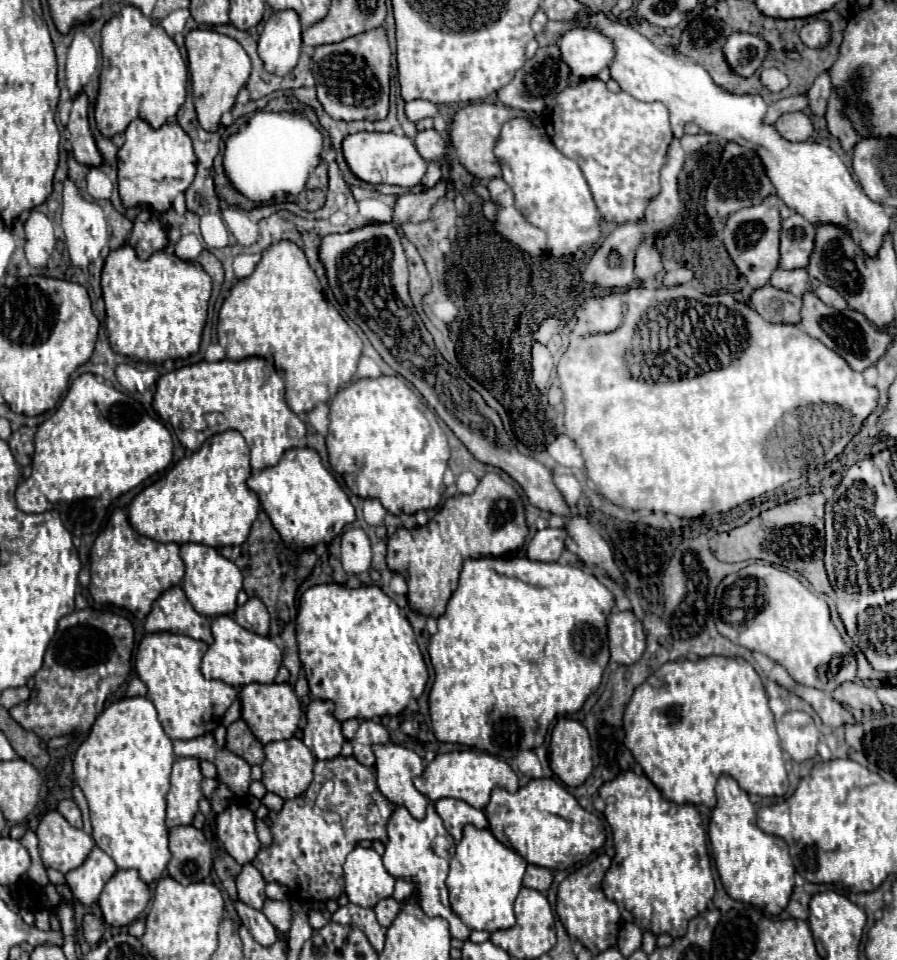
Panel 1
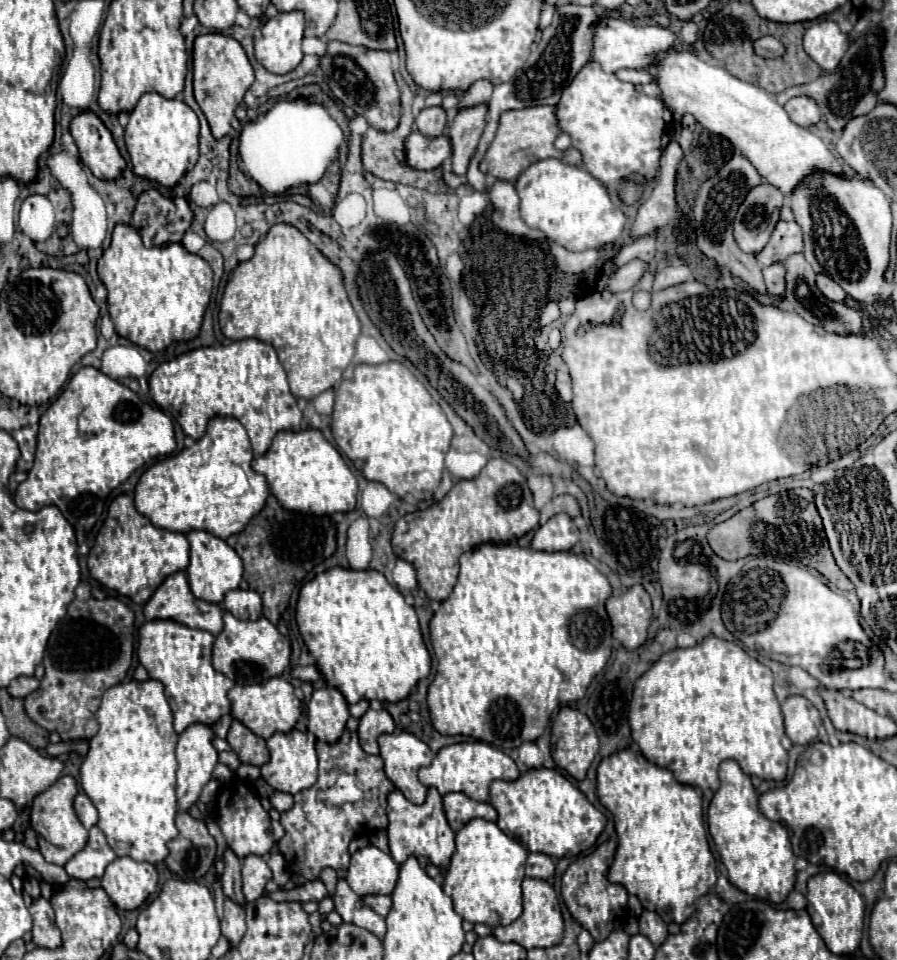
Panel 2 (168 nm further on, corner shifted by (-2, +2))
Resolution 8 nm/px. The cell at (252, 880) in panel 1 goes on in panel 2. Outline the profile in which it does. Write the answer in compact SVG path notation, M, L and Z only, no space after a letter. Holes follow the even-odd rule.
M260 856L244 858L242 880L244 880L244 896L248 902L254 902L264 894L264 886L270 878L272 878L272 872L264 858L260 858Z

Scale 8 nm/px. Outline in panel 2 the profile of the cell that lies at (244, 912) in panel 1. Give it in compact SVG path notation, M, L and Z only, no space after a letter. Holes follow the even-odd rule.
M232 850L224 852L224 874L222 874L222 892L226 898L234 900L240 906L246 906L246 898L242 894L242 878L240 878L240 860Z

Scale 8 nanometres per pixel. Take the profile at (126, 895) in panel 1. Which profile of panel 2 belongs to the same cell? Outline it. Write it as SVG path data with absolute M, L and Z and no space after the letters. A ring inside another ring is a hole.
M116 858L102 876L102 890L120 910L136 910L156 890L158 874L148 862Z

